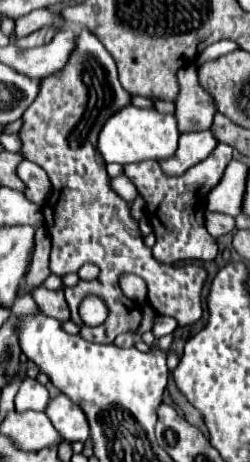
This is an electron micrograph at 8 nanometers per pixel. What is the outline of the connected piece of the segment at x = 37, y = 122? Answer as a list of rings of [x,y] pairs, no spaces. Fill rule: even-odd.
[[[82,31],[78,35],[78,47],[76,53],[70,57],[70,63],[56,75],[50,75],[42,79],[42,91],[38,93],[36,101],[26,109],[24,115],[24,125],[20,129],[20,139],[22,139],[22,153],[26,159],[38,163],[50,177],[52,181],[52,192],[48,201],[42,207],[46,227],[52,237],[52,251],[50,251],[50,271],[54,275],[68,275],[76,273],[84,263],[94,263],[100,267],[100,275],[94,281],[80,281],[76,287],[64,289],[66,301],[72,311],[72,321],[76,321],[82,327],[82,337],[90,343],[112,343],[116,337],[122,333],[132,332],[137,334],[138,323],[140,323],[140,307],[130,301],[119,286],[120,273],[136,273],[140,275],[146,285],[148,285],[148,301],[150,305],[160,313],[160,315],[170,315],[178,321],[180,327],[192,325],[202,317],[202,287],[208,277],[208,271],[200,265],[170,265],[170,263],[160,263],[154,255],[152,249],[144,243],[144,237],[140,233],[138,221],[134,221],[130,213],[130,205],[112,189],[110,177],[106,173],[106,161],[102,155],[98,155],[96,149],[96,139],[104,123],[118,113],[122,107],[130,105],[132,95],[120,85],[118,73],[114,59],[106,51],[106,47],[90,33]],[[86,295],[96,295],[100,297],[106,307],[108,307],[108,317],[102,325],[98,327],[88,327],[80,319],[78,307]]]

